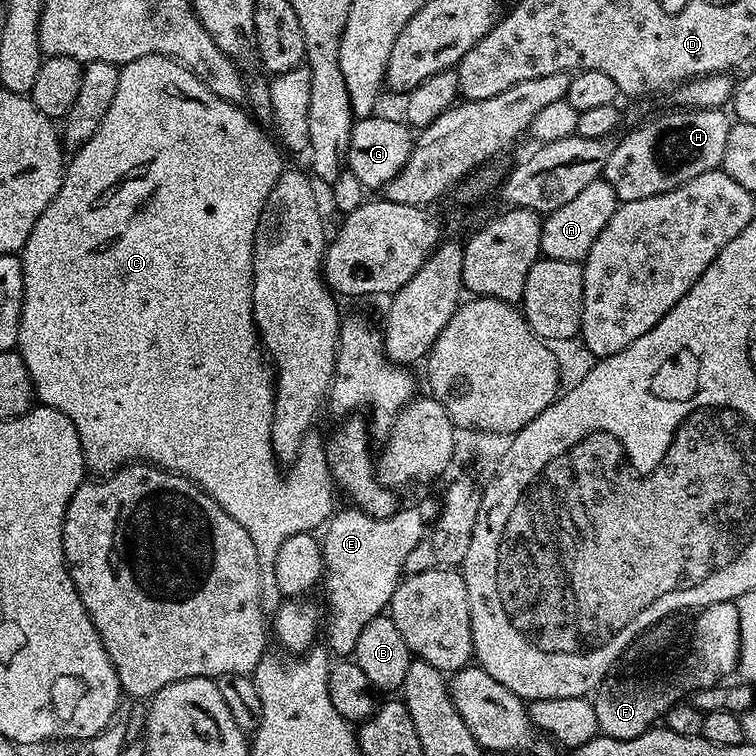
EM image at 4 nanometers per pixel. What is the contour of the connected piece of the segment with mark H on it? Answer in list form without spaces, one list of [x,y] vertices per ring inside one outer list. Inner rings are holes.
[[[718,108],[671,111],[646,121],[629,136],[615,141],[602,176],[614,190],[617,201],[638,202],[638,198],[666,194],[690,182],[690,178],[715,172],[723,165],[726,140],[730,138],[732,129],[729,113]]]

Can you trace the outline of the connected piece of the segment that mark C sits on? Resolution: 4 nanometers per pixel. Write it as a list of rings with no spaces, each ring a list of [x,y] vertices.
[[[143,56],[120,68],[118,90],[114,93],[114,102],[110,102],[110,110],[106,110],[98,130],[94,130],[94,138],[90,138],[90,142],[86,142],[71,153],[64,170],[64,181],[58,190],[58,194],[54,194],[50,206],[46,206],[46,210],[42,210],[38,222],[34,222],[34,230],[30,230],[30,238],[26,238],[24,247],[18,253],[22,262],[24,301],[22,302],[22,326],[18,326],[16,348],[20,353],[22,362],[26,362],[26,370],[32,379],[32,391],[35,399],[43,407],[57,408],[62,414],[66,414],[66,418],[70,418],[74,422],[82,442],[87,471],[92,474],[111,474],[117,468],[127,465],[129,462],[143,462],[145,464],[154,464],[156,467],[163,468],[169,472],[177,472],[178,475],[184,476],[187,480],[194,481],[205,494],[210,498],[214,498],[214,502],[218,502],[218,506],[222,506],[222,510],[226,510],[226,514],[230,514],[230,518],[234,518],[234,522],[238,522],[238,526],[242,526],[242,530],[246,530],[246,534],[250,534],[250,542],[254,542],[254,550],[258,550],[260,598],[264,602],[265,609],[275,610],[282,603],[278,582],[274,578],[274,558],[278,558],[278,549],[282,546],[282,542],[286,542],[286,538],[290,538],[293,534],[302,534],[303,532],[315,533],[317,531],[316,528],[320,530],[325,527],[329,517],[334,512],[334,506],[332,506],[334,481],[332,471],[328,465],[326,440],[325,437],[319,436],[319,431],[313,430],[304,435],[304,445],[300,447],[300,453],[296,455],[295,460],[292,461],[290,467],[285,471],[289,472],[285,474],[284,480],[280,477],[281,465],[272,452],[272,419],[274,418],[276,385],[274,383],[273,369],[266,363],[266,352],[260,343],[256,317],[252,311],[252,259],[254,258],[254,234],[258,230],[258,218],[266,206],[266,198],[270,198],[270,190],[274,190],[281,172],[285,171],[286,164],[284,164],[283,158],[280,157],[281,149],[278,147],[277,141],[271,135],[268,137],[250,117],[244,116],[244,110],[243,107],[232,104],[229,100],[223,100],[218,94],[211,92],[191,70],[176,63],[171,56]]]

